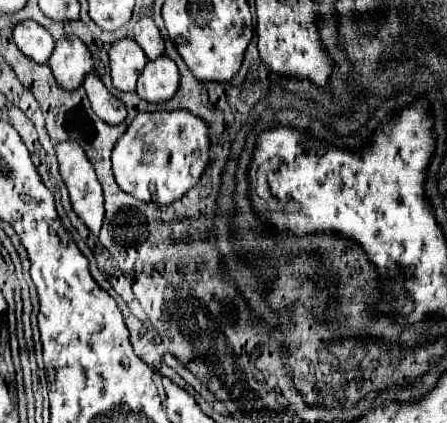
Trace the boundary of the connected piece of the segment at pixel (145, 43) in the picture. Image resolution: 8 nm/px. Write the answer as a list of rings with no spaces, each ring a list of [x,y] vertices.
[[[140,18],[134,26],[134,40],[146,52],[148,60],[156,60],[164,54],[164,40],[152,18]]]

